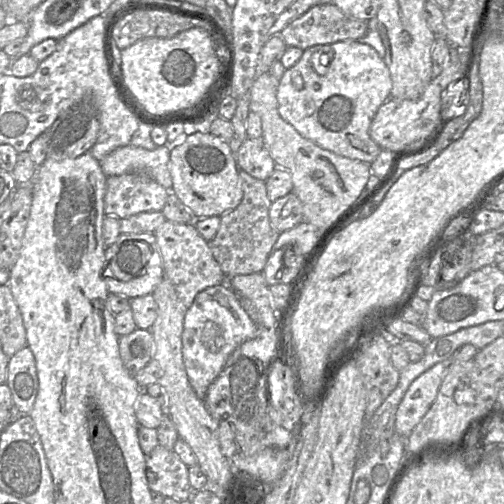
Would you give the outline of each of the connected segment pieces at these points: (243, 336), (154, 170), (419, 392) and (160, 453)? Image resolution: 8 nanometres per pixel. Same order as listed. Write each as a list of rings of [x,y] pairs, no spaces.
[[[228,284],[206,288],[196,295],[184,317],[182,355],[189,382],[199,398],[204,399],[208,387],[220,374],[231,353],[256,336],[256,324]]]
[[[172,144],[156,146],[154,150],[127,145],[119,147],[99,161],[105,176],[144,173],[171,191],[169,159]]]
[[[446,359],[419,375],[408,387],[395,418],[395,430],[408,438],[434,403],[452,359]]]
[[[157,445],[146,457],[146,476],[151,491],[178,502],[190,500],[193,489],[189,483],[188,466],[176,452]]]

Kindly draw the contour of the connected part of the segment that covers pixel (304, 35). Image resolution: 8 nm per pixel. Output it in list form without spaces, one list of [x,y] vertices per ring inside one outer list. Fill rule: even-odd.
[[[334,3],[316,4],[280,34],[287,47],[306,50],[315,45],[358,40],[367,32],[367,21],[346,15]]]

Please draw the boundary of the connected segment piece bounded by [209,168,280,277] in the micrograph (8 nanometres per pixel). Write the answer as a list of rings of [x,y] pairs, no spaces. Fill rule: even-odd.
[[[238,168],[243,190],[241,203],[220,218],[220,227],[209,242],[212,254],[226,277],[248,275],[263,271],[272,248],[280,233],[273,228],[269,219],[271,201],[265,181],[258,180]]]

